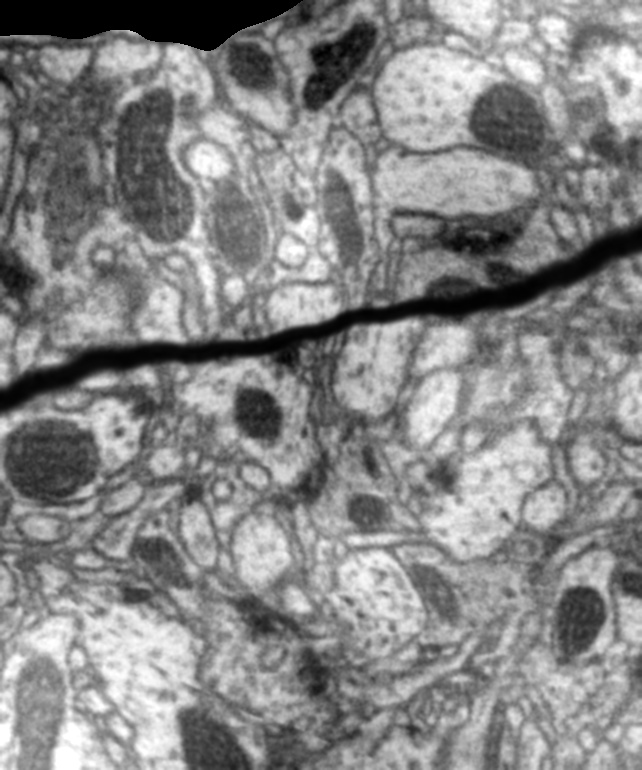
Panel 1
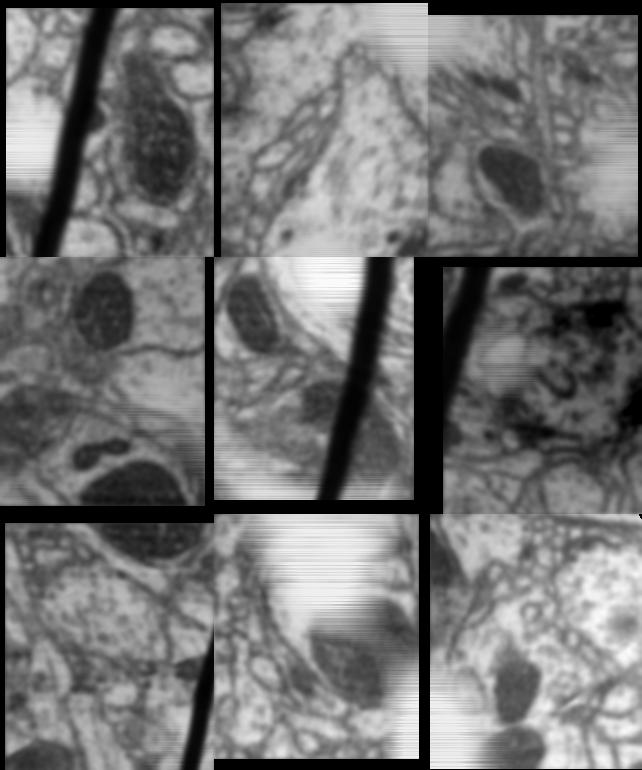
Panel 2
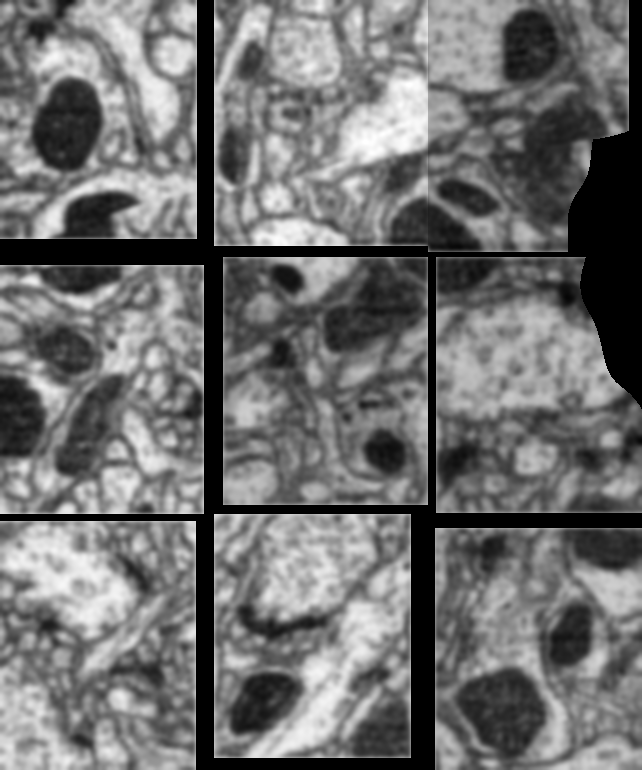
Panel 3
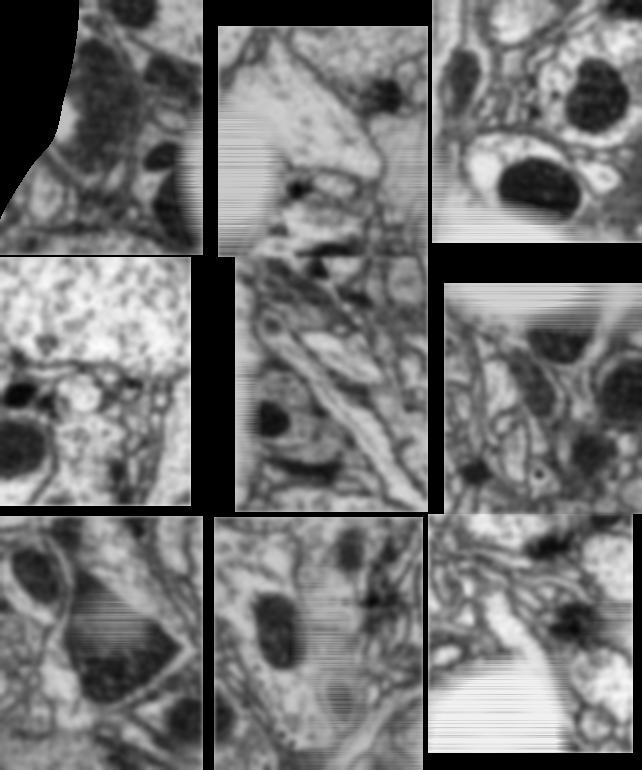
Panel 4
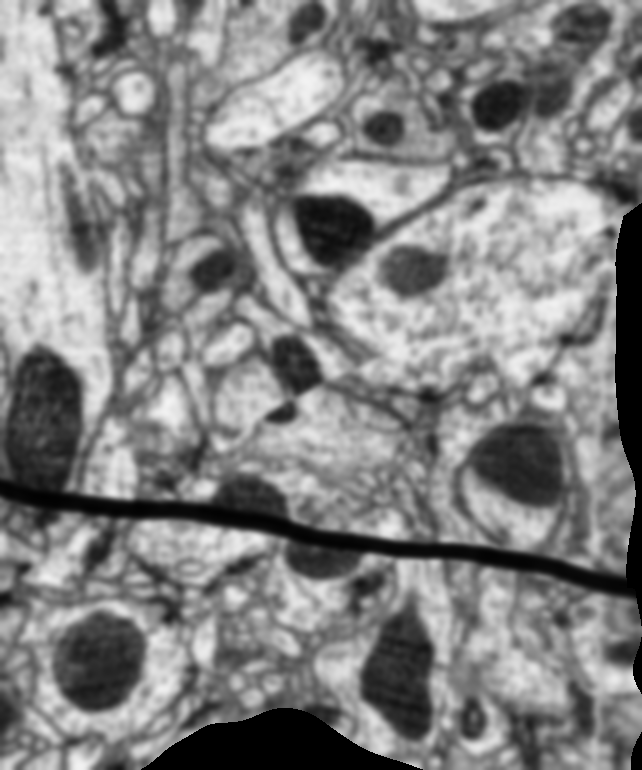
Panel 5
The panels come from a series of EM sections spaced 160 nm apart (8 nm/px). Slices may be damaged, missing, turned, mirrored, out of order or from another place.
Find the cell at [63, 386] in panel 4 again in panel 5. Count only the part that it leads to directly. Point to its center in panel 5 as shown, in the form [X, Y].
[482, 387]

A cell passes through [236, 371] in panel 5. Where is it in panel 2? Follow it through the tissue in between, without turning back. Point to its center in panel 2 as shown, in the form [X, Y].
[570, 493]

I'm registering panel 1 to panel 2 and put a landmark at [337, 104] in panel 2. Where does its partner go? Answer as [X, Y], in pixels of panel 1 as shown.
[61, 666]

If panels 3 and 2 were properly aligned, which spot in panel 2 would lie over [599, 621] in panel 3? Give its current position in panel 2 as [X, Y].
[220, 319]

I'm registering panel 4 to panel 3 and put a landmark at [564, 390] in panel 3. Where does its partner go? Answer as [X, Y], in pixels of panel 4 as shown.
[56, 332]

